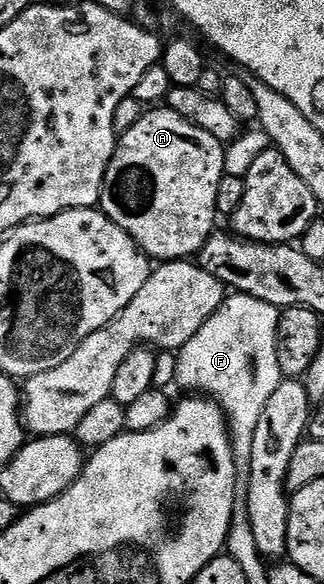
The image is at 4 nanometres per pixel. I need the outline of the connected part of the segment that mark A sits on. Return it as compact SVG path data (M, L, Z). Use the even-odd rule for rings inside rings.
M166 107L148 108L143 117L118 138L109 171L105 171L98 208L117 223L117 227L124 229L148 258L159 263L194 258L217 229L217 187L225 176L224 148L224 142L209 135L201 126L189 123L189 119L177 115L177 111Z

